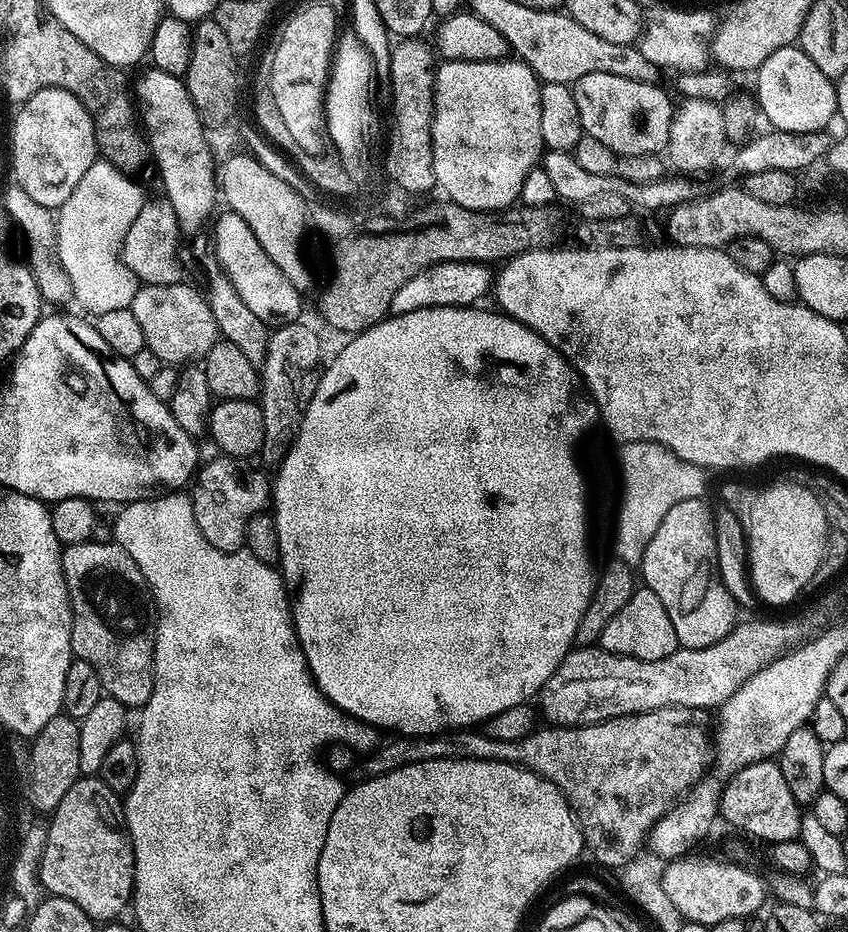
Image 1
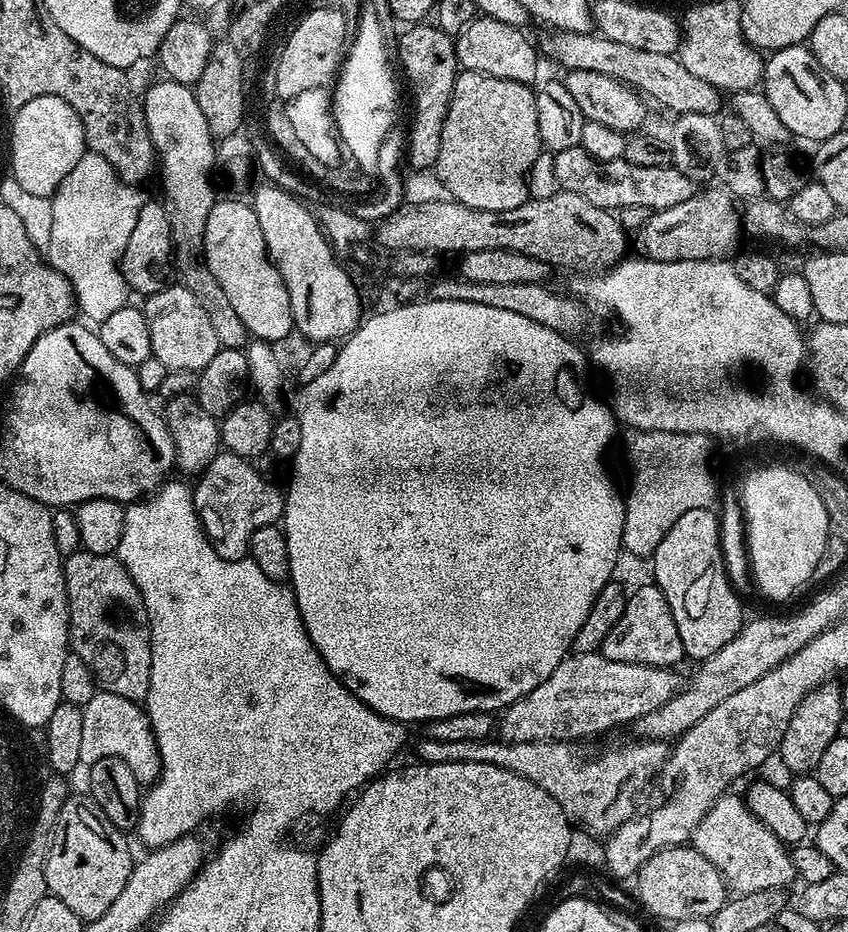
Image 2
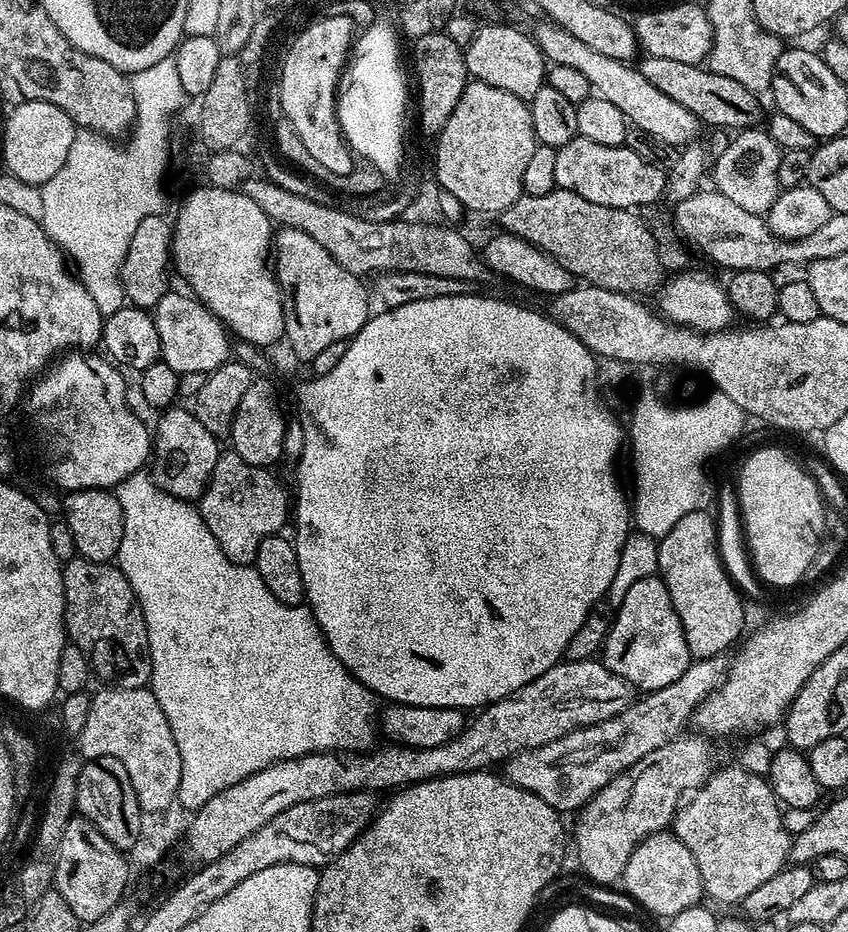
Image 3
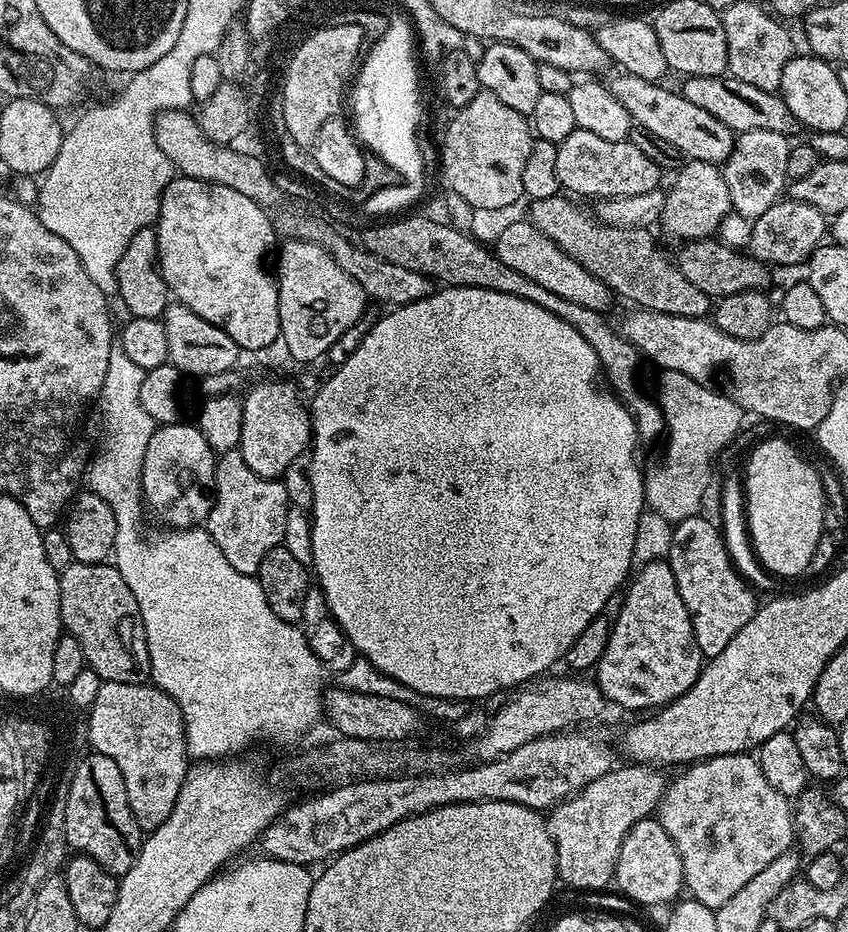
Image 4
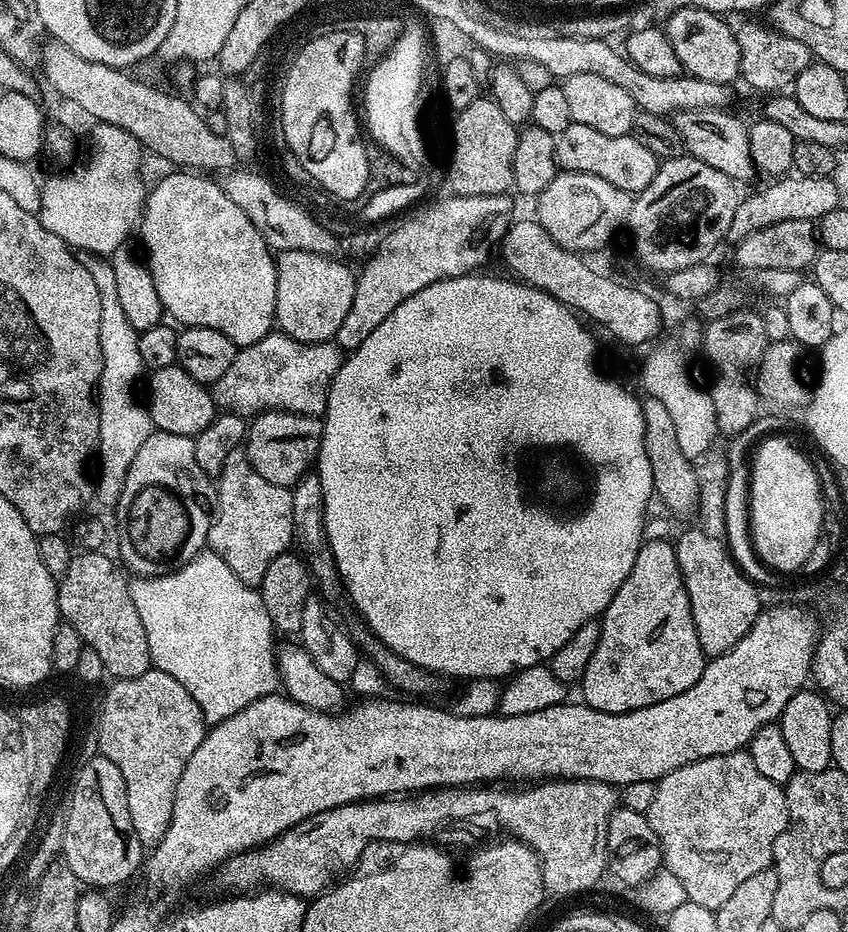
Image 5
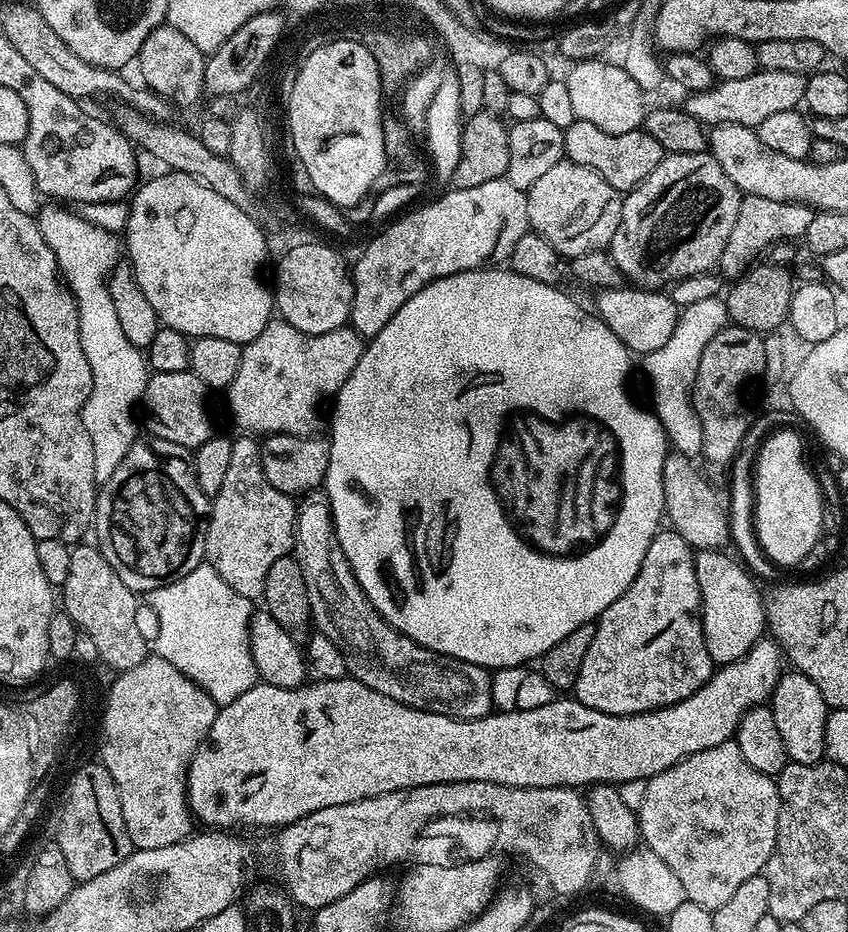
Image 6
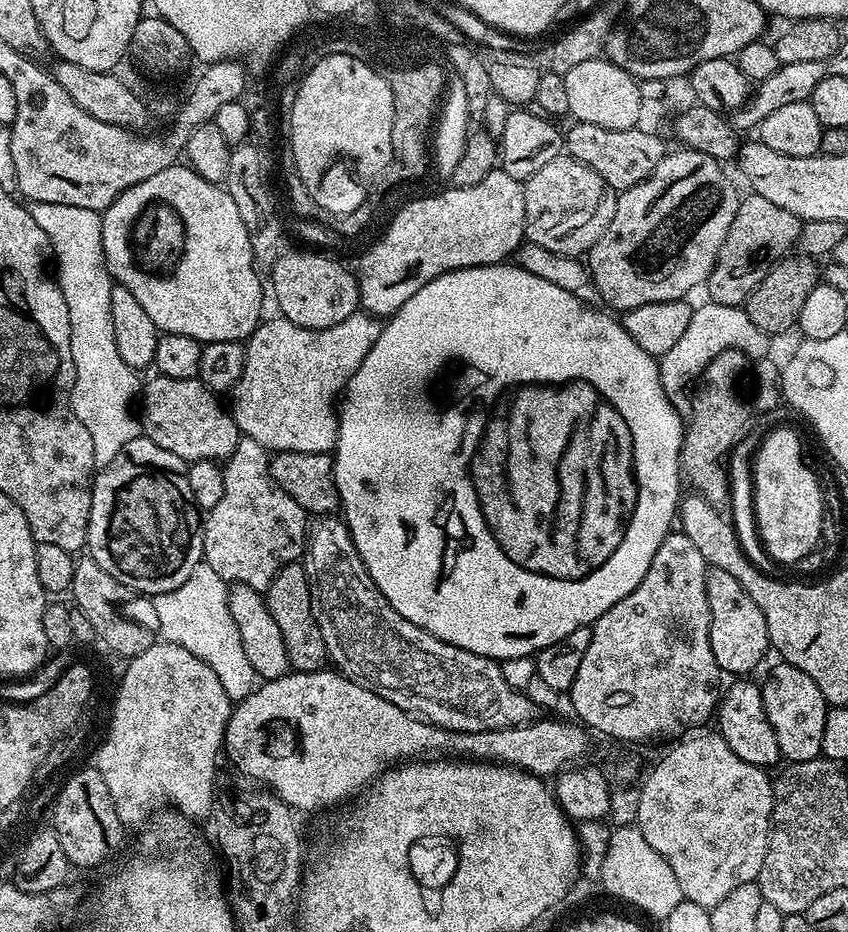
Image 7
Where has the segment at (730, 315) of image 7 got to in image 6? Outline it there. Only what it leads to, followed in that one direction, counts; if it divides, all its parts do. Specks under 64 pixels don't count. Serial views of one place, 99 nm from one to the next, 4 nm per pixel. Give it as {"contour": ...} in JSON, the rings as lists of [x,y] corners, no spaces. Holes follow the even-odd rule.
{"contour":[[[720,296],[694,302],[694,306],[680,310],[678,326],[674,326],[674,334],[670,334],[666,346],[642,357],[644,372],[648,375],[648,388],[652,391],[651,411],[660,420],[669,445],[683,456],[696,458],[701,455],[702,422],[699,412],[692,405],[692,383],[696,381],[702,350],[706,350],[714,334],[729,327],[729,324],[728,306]]]}

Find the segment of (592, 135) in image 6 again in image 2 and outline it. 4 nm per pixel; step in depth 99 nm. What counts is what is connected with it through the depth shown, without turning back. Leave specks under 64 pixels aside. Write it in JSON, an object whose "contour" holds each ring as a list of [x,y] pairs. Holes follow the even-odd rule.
{"contour":[[[582,147],[562,150],[554,155],[554,174],[558,174],[561,189],[573,192],[586,202],[594,202],[594,206],[602,206],[609,210],[644,210],[649,213],[666,210],[670,206],[678,206],[678,202],[686,202],[686,198],[695,196],[698,191],[697,181],[689,178],[682,167],[672,168],[668,164],[662,166],[636,166],[634,162],[625,160],[599,160]]]}

